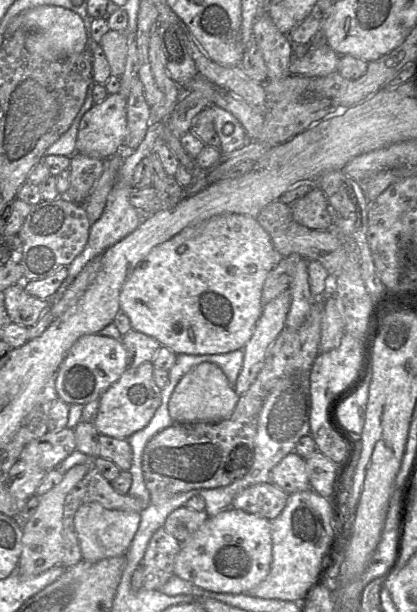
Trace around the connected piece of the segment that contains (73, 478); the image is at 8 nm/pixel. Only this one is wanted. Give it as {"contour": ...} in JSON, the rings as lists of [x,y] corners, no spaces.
{"contour":[[[91,463],[77,464],[64,473],[62,481],[40,496],[39,504],[23,527],[22,552],[18,563],[18,573],[23,576],[36,576],[50,568],[61,565],[63,557],[63,511],[66,496],[91,469]]]}

